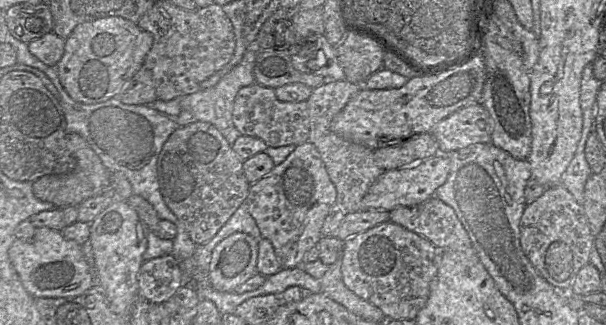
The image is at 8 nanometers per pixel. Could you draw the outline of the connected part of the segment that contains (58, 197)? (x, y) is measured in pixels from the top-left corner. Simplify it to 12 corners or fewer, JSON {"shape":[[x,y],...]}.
{"shape":[[68,133],[77,160],[69,174],[33,182],[56,208],[79,206],[107,191],[111,172],[81,135]]}

